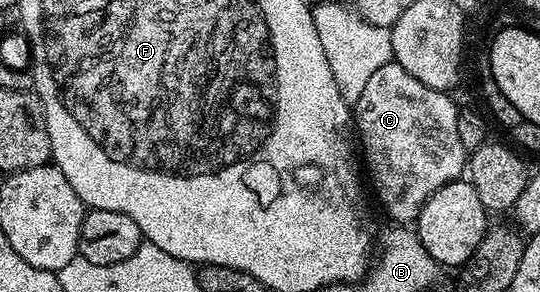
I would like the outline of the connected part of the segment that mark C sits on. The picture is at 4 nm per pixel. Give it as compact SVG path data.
M391 62L367 81L359 101L352 104L351 119L355 131L361 134L359 151L363 156L363 167L369 170L373 191L381 207L394 219L394 224L409 225L417 220L421 206L443 185L458 182L467 171L467 150L459 137L459 107L453 104L452 94L428 88L422 81L403 69L403 65Z

